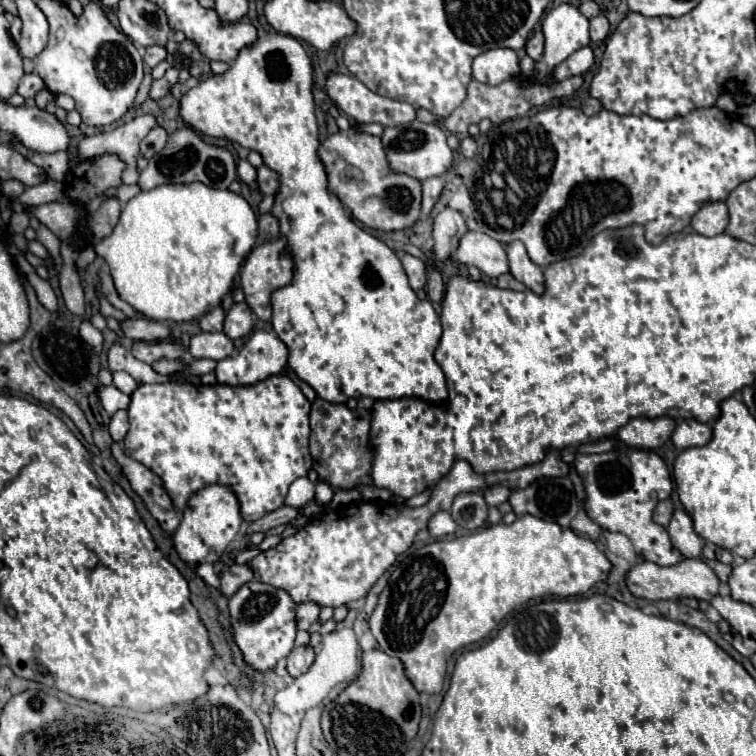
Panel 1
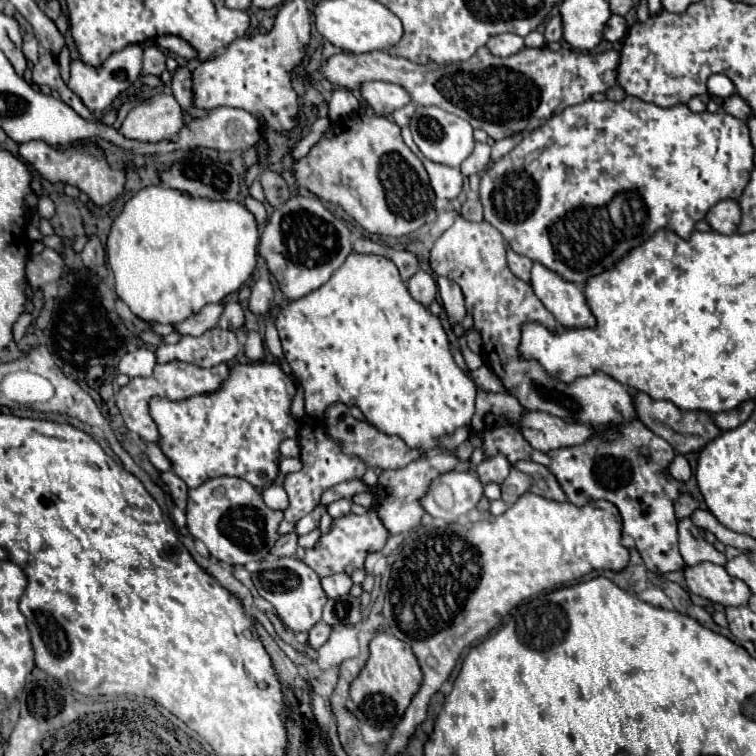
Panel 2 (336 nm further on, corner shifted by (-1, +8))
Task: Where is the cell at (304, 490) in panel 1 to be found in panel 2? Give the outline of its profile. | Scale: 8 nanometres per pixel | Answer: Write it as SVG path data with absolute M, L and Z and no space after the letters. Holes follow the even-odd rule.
M283 440L283 444L281 444L281 454L285 456L285 458L299 458L299 454L301 454L301 450L299 450L299 444L297 444L297 440Z

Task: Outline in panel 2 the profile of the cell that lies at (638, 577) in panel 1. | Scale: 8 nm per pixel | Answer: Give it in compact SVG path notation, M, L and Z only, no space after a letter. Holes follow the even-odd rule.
M713 562L685 566L683 576L685 586L691 594L723 606L745 606L751 596L751 590L743 580L729 576L723 566L717 566Z

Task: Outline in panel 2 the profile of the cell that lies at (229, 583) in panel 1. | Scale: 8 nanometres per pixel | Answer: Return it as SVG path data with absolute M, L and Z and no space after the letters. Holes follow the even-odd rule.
M285 534L279 536L279 540L275 542L275 546L271 548L273 556L295 556L297 554L297 534Z

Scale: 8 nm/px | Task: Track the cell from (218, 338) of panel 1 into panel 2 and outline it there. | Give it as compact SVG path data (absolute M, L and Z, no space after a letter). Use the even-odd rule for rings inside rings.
M215 326L197 338L183 336L177 344L161 344L155 350L155 356L161 364L183 360L189 364L197 364L201 368L211 368L215 364L233 360L237 352L237 336L231 330L221 330Z

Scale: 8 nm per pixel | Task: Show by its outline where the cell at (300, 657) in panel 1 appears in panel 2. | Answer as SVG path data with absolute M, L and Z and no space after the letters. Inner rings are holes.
M317 622L311 630L309 630L309 640L307 640L307 644L311 646L311 648L321 648L325 642L327 642L327 638L329 638L329 632L331 632L331 628L327 626L327 624L321 624L321 622Z

